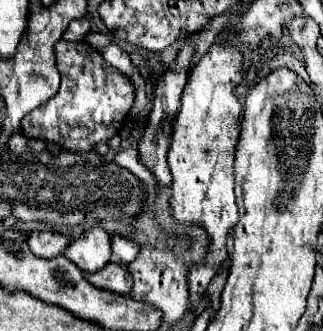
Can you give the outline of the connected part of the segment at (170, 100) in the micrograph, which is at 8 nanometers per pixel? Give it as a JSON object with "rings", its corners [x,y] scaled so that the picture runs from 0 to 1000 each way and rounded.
{"rings":[[[573,130],[573,142],[554,154],[548,190],[486,251],[486,263],[480,263],[480,299],[474,299],[474,335],[467,335],[461,372],[449,384],[443,420],[430,432],[437,486],[449,492],[449,505],[486,541],[492,571],[505,571],[505,565],[517,565],[529,553],[529,517],[517,505],[517,444],[523,444],[523,414],[529,414],[529,396],[536,396],[536,360],[542,360],[542,347],[548,347],[548,335],[560,323],[560,281],[567,281],[567,263],[579,251],[579,215],[585,215],[591,166],[598,166],[598,142],[591,142],[591,130]]]}

